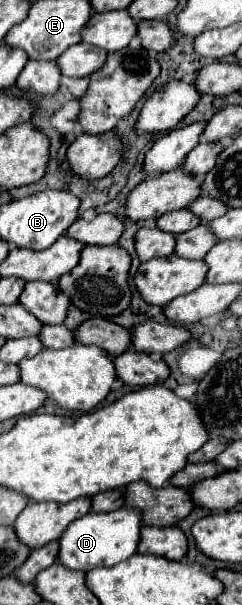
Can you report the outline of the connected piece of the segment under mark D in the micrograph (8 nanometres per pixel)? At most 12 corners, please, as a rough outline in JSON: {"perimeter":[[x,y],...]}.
{"perimeter":[[134,508],[74,520],[58,562],[68,570],[116,566],[136,554]]}

